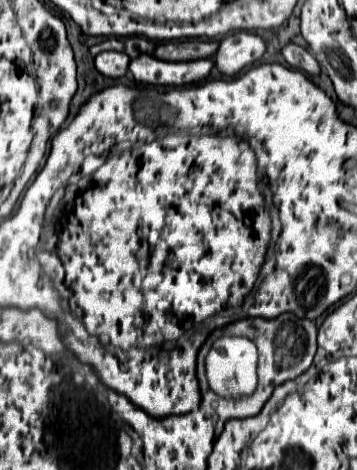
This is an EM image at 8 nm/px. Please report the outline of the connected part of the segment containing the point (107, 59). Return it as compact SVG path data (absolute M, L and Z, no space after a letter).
M102 52L96 56L96 68L108 78L122 78L128 70L130 58L120 52Z

